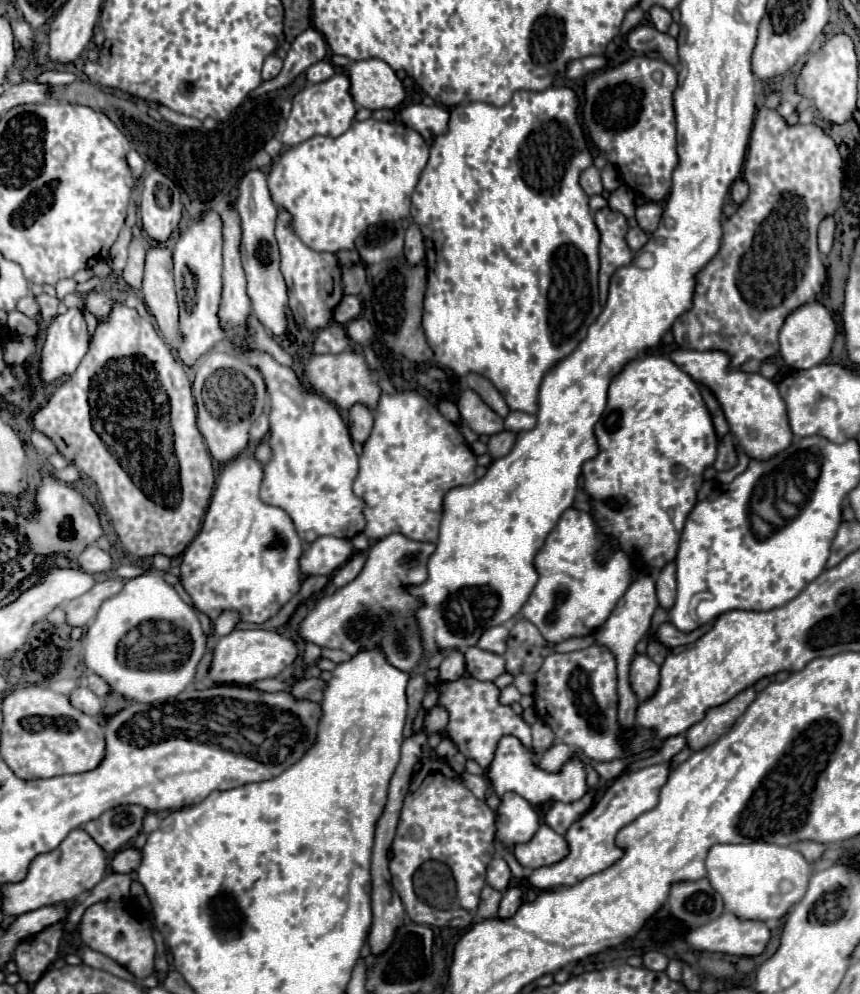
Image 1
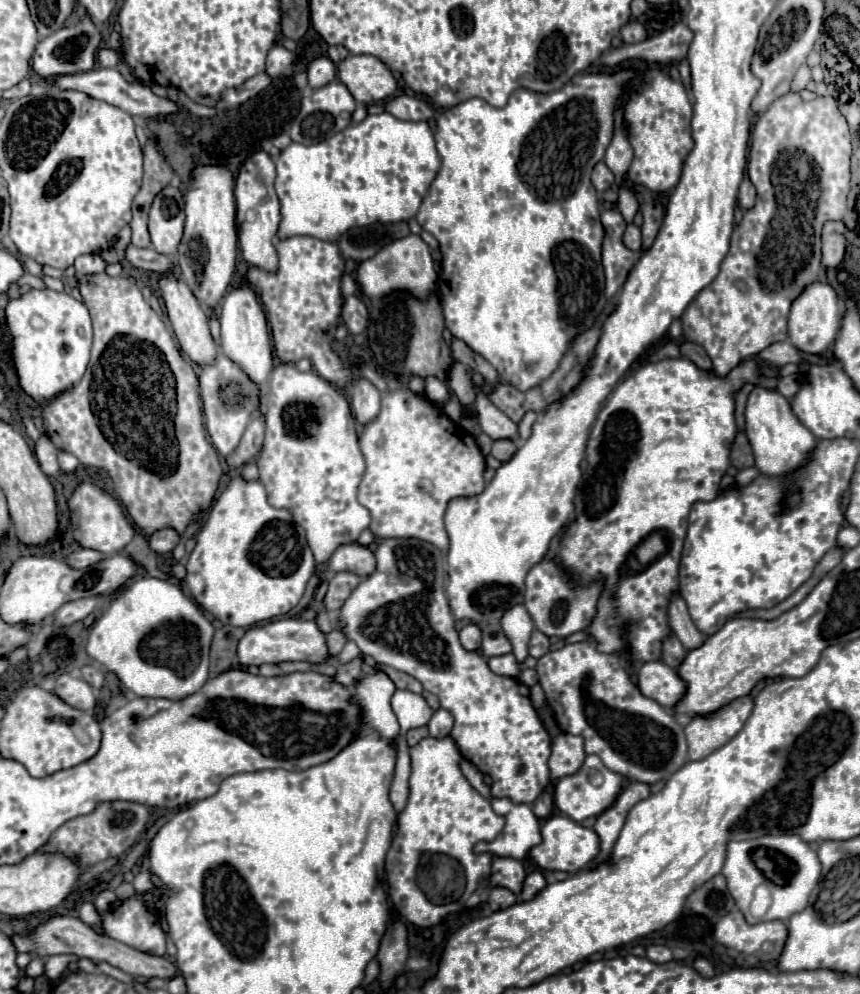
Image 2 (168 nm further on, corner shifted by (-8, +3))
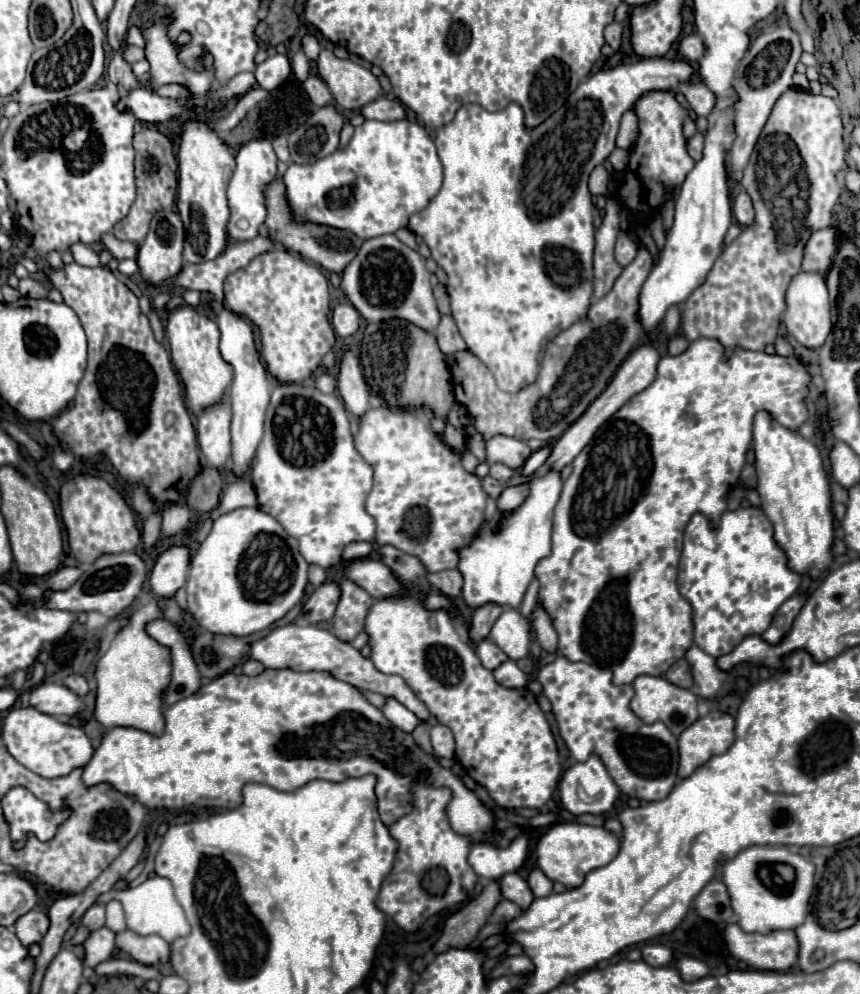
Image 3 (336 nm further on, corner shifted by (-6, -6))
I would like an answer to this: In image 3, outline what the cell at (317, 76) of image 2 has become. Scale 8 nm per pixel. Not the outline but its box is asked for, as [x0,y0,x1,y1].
[303,75,333,107]

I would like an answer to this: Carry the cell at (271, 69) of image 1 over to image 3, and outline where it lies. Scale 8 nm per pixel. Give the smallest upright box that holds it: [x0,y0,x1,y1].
[255,55,291,91]

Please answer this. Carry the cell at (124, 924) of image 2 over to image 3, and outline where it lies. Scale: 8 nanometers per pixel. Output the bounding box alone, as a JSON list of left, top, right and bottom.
[115,931,169,965]

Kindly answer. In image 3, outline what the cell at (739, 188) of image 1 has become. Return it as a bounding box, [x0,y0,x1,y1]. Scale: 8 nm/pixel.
[733,191,755,227]

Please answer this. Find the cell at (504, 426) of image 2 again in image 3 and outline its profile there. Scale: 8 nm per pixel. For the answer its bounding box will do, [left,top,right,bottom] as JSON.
[487,435,533,469]

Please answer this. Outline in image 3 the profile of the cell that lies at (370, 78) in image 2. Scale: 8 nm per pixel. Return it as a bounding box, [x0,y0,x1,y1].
[317,49,383,111]

